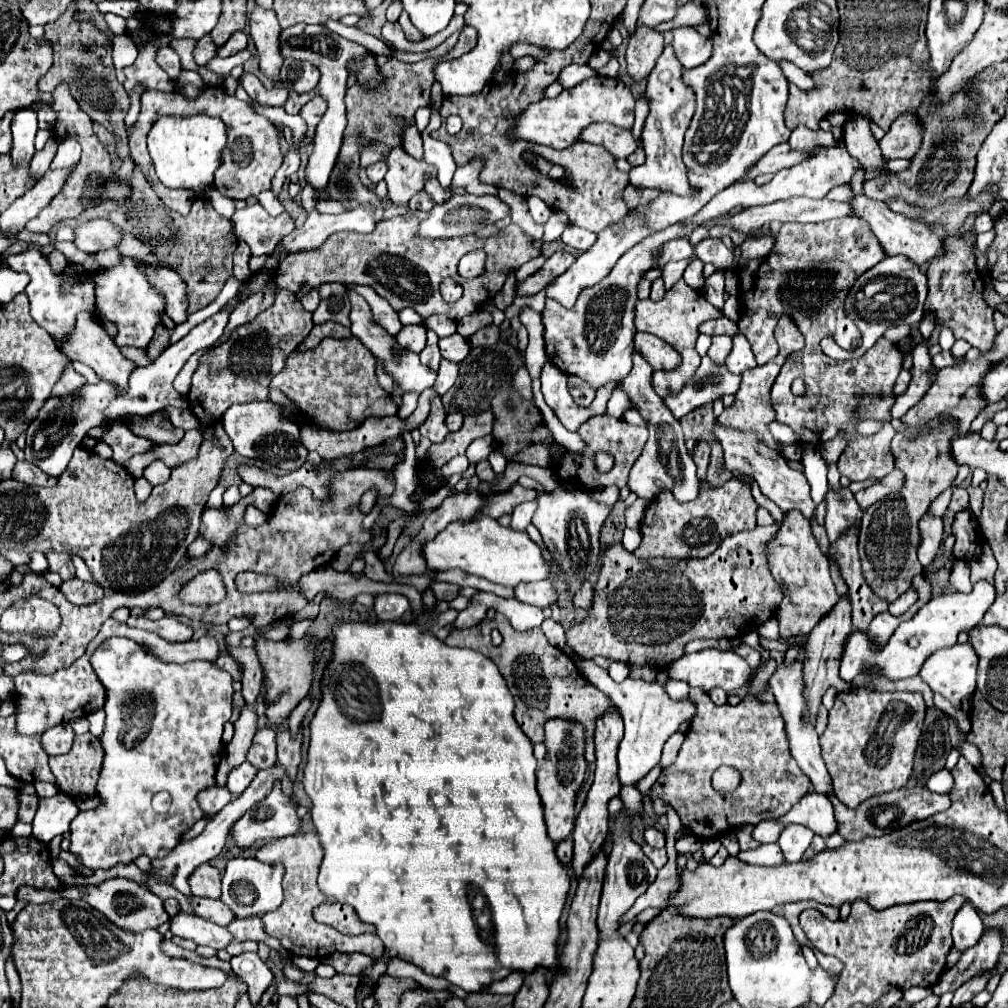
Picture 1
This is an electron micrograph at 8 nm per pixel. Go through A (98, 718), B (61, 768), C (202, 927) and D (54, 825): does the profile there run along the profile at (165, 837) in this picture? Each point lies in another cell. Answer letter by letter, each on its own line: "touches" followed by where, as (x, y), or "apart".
A: touches (104, 722)
B: touches (101, 764)
C: apart
D: touches (72, 820)

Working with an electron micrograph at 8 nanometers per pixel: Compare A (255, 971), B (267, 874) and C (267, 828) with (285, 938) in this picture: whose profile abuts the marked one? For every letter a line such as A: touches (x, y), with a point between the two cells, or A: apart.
A: apart
B: touches (281, 882)
C: touches (276, 839)

